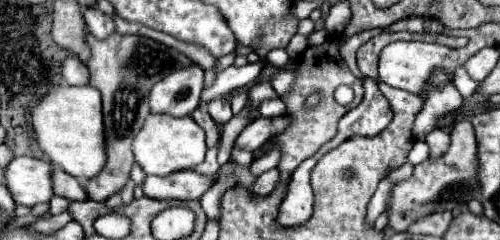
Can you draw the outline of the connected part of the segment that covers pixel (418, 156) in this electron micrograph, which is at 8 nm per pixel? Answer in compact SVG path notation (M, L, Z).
M417 140L407 158L409 158L411 164L419 164L419 162L427 160L427 158L429 158L429 146L427 146L427 142L419 142L419 140Z

